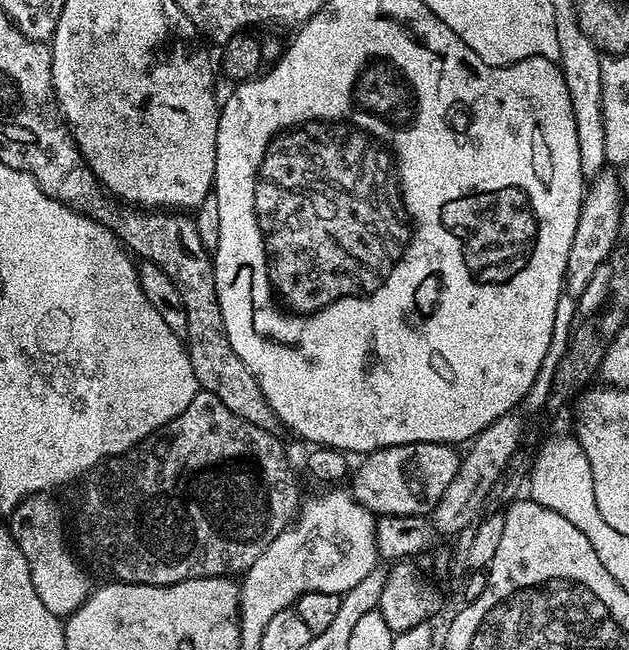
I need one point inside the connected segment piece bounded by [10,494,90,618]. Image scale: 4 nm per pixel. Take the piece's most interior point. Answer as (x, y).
(35, 524)

